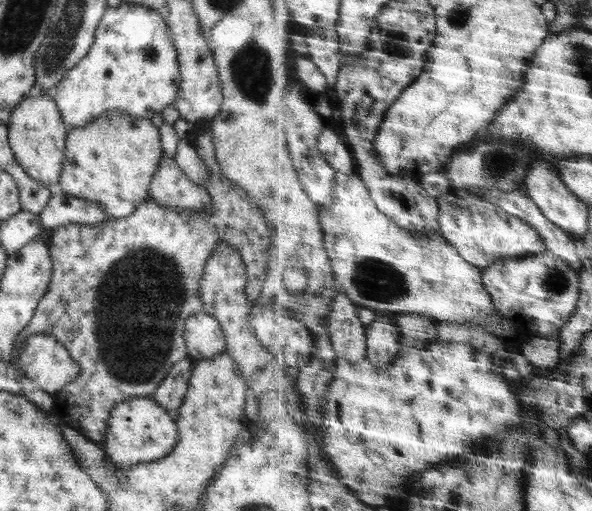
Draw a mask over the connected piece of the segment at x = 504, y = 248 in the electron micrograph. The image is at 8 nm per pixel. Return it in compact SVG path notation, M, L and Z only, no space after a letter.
M448 193L438 198L442 216L440 224L444 236L458 251L478 267L485 269L502 259L518 258L543 254L548 245L540 232L529 222L511 215L492 201L480 198L476 193Z

